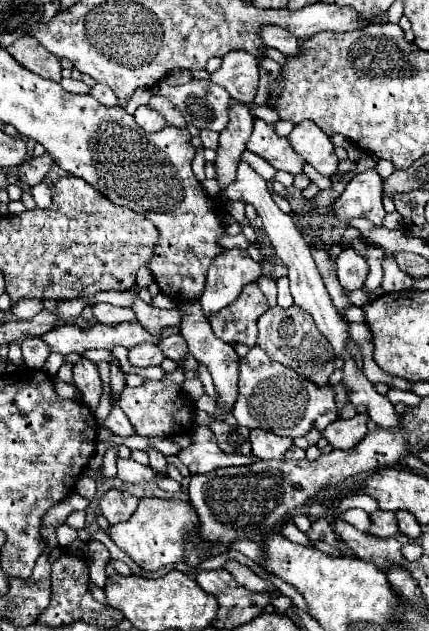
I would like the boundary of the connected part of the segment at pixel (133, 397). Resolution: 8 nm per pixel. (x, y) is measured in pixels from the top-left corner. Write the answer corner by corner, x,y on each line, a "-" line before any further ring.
175,369
167,373
159,381
145,379
139,387
125,387
119,397
119,407
129,417
137,435
143,437
167,437
167,435
181,435
191,433
195,427
195,403
193,399
181,389
185,381
183,369

